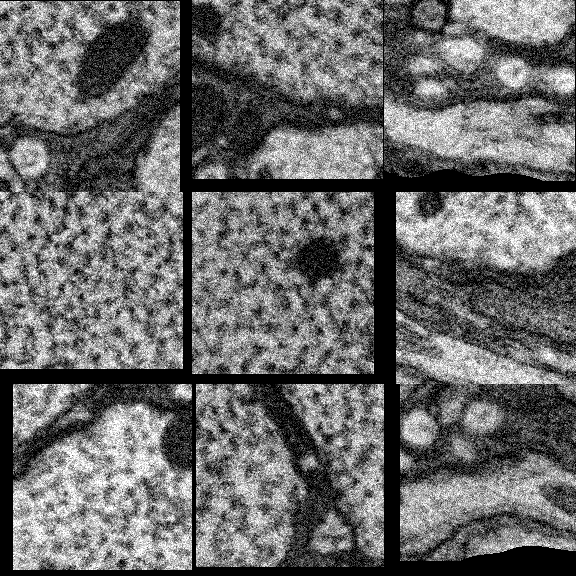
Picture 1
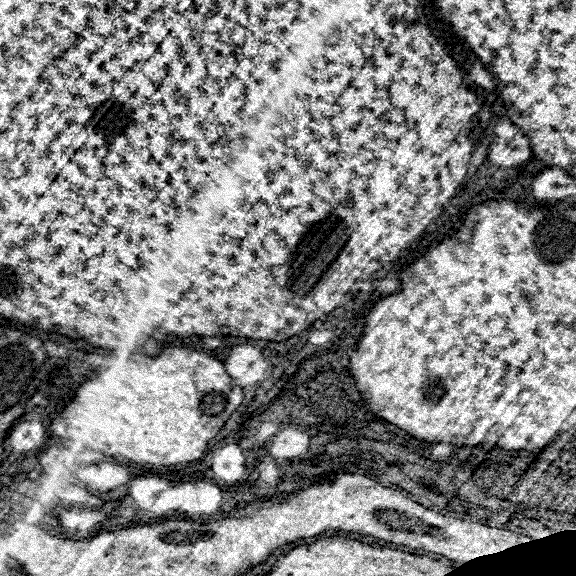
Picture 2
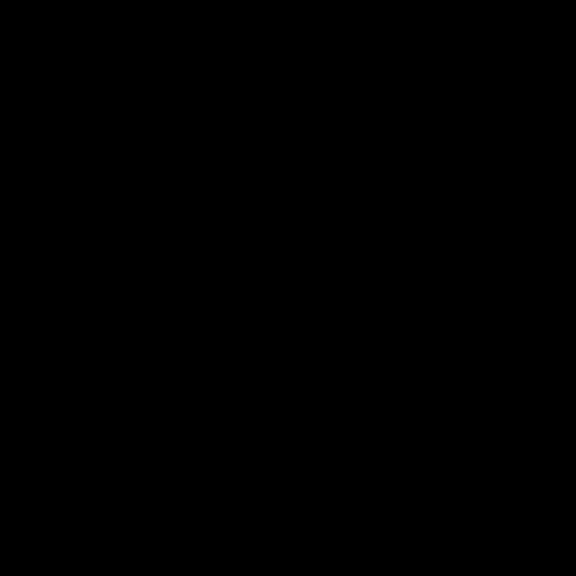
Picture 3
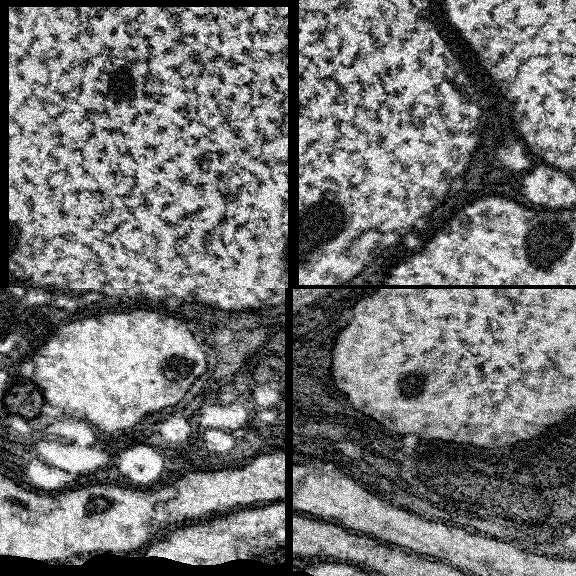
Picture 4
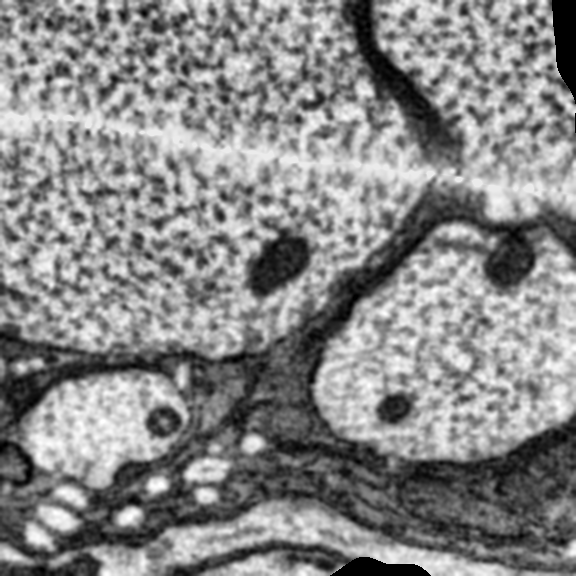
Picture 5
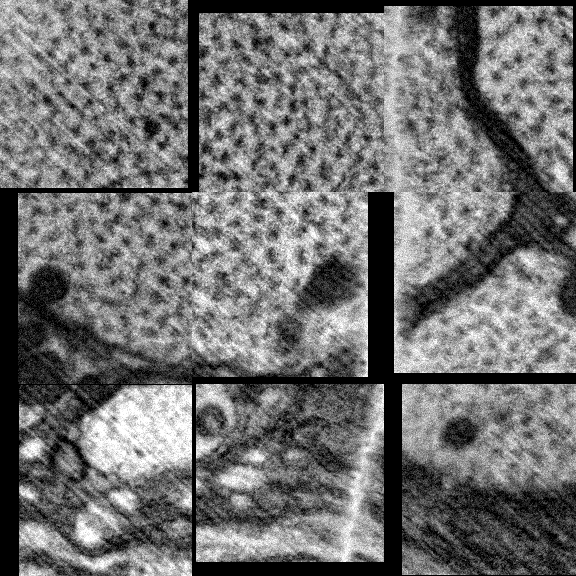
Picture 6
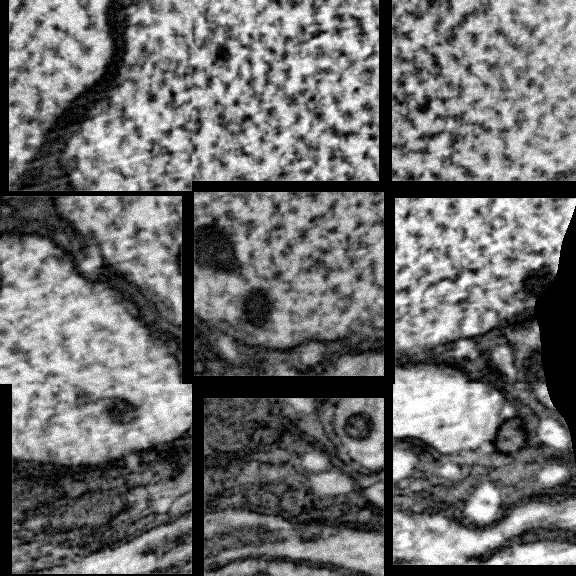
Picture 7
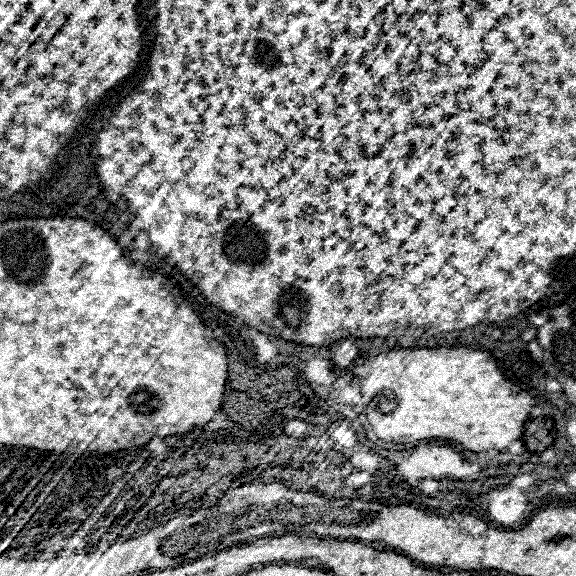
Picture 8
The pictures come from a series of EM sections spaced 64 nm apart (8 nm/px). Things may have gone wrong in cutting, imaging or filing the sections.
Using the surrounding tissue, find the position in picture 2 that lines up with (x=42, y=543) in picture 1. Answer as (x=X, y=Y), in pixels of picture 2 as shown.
(x=425, y=355)

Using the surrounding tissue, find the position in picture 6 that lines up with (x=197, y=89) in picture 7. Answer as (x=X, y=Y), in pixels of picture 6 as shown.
(x=378, y=141)

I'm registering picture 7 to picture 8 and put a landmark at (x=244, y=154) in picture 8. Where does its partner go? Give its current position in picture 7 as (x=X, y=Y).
(x=201, y=151)

